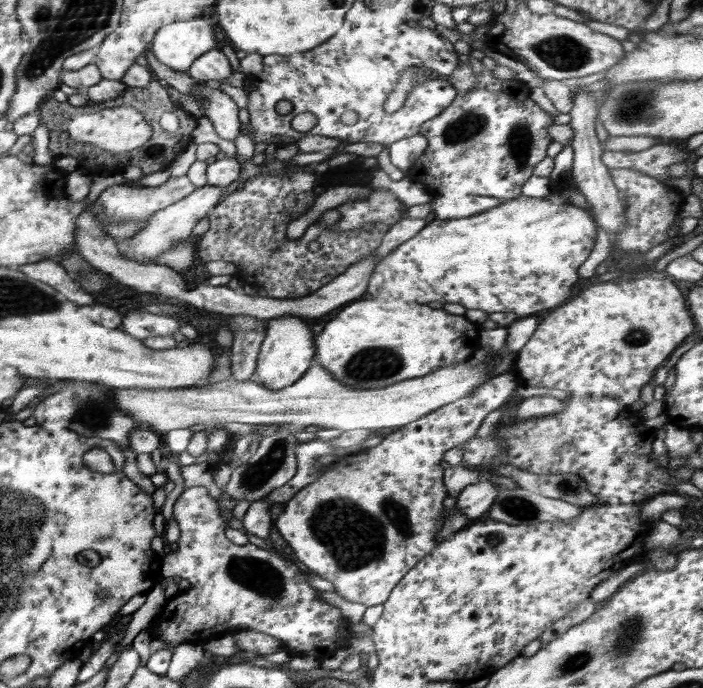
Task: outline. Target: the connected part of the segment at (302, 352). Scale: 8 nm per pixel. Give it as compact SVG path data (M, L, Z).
M280 316L270 320L257 357L257 368L251 380L269 389L286 388L294 384L311 367L315 337L310 321L306 318Z

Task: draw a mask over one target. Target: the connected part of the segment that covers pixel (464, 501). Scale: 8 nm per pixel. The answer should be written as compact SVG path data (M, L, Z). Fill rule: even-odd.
M490 480L478 481L476 484L466 486L457 496L455 510L467 516L468 520L481 518L489 512L500 486Z

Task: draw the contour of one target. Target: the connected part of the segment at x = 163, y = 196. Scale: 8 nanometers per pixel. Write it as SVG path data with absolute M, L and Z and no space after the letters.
M186 175L170 177L154 187L134 188L128 185L106 187L98 201L111 221L146 220L155 212L188 196L196 187Z

